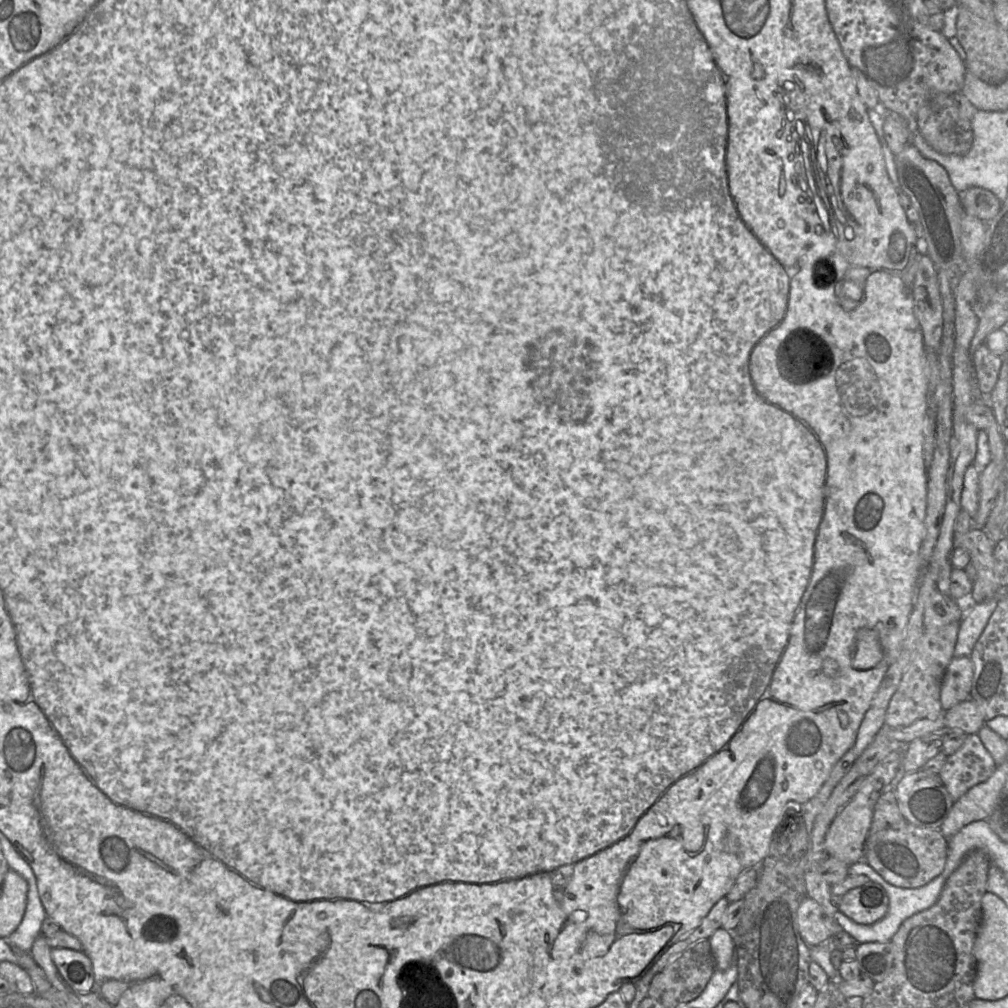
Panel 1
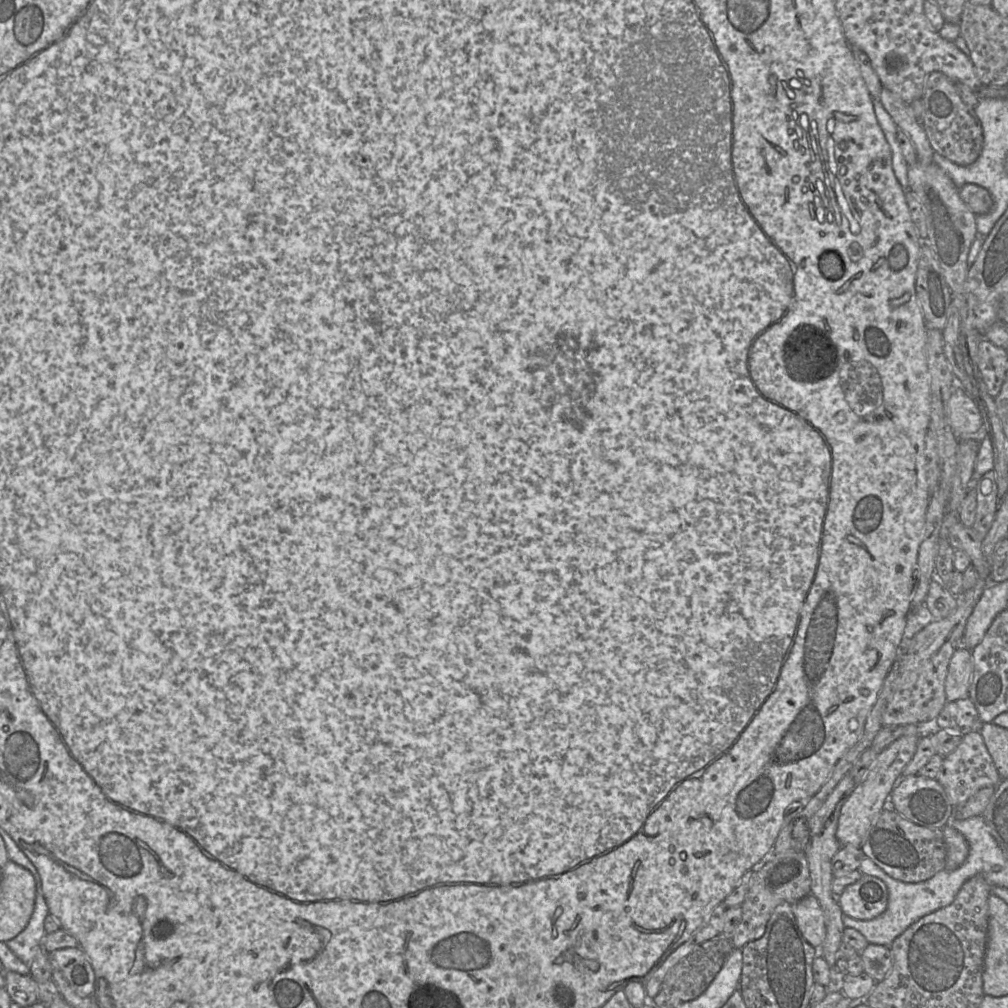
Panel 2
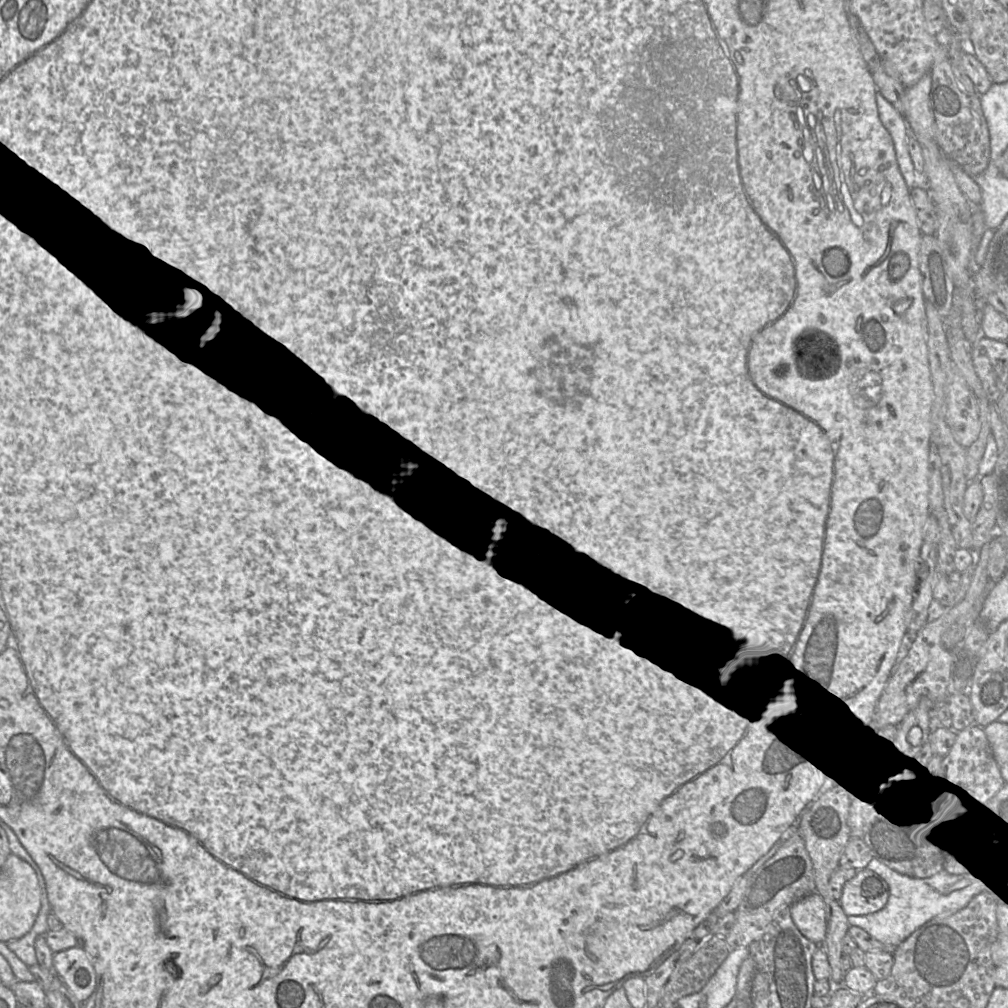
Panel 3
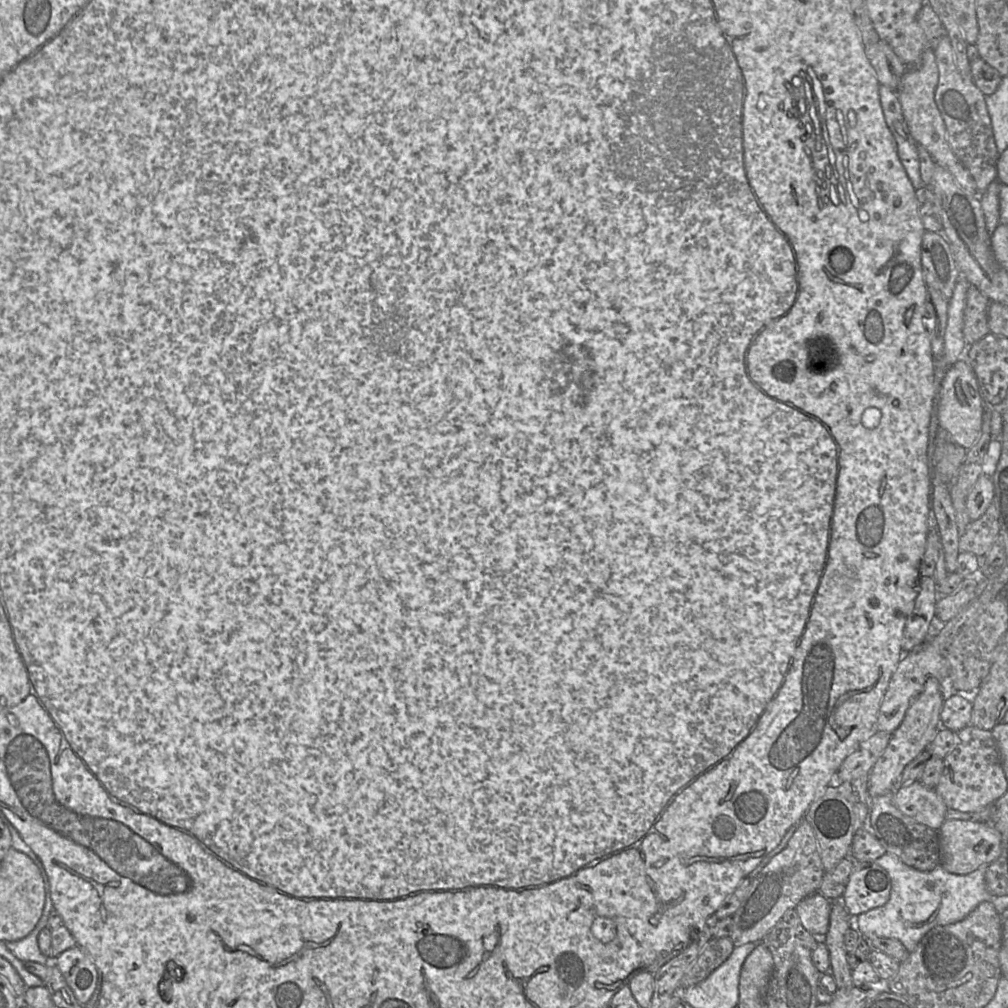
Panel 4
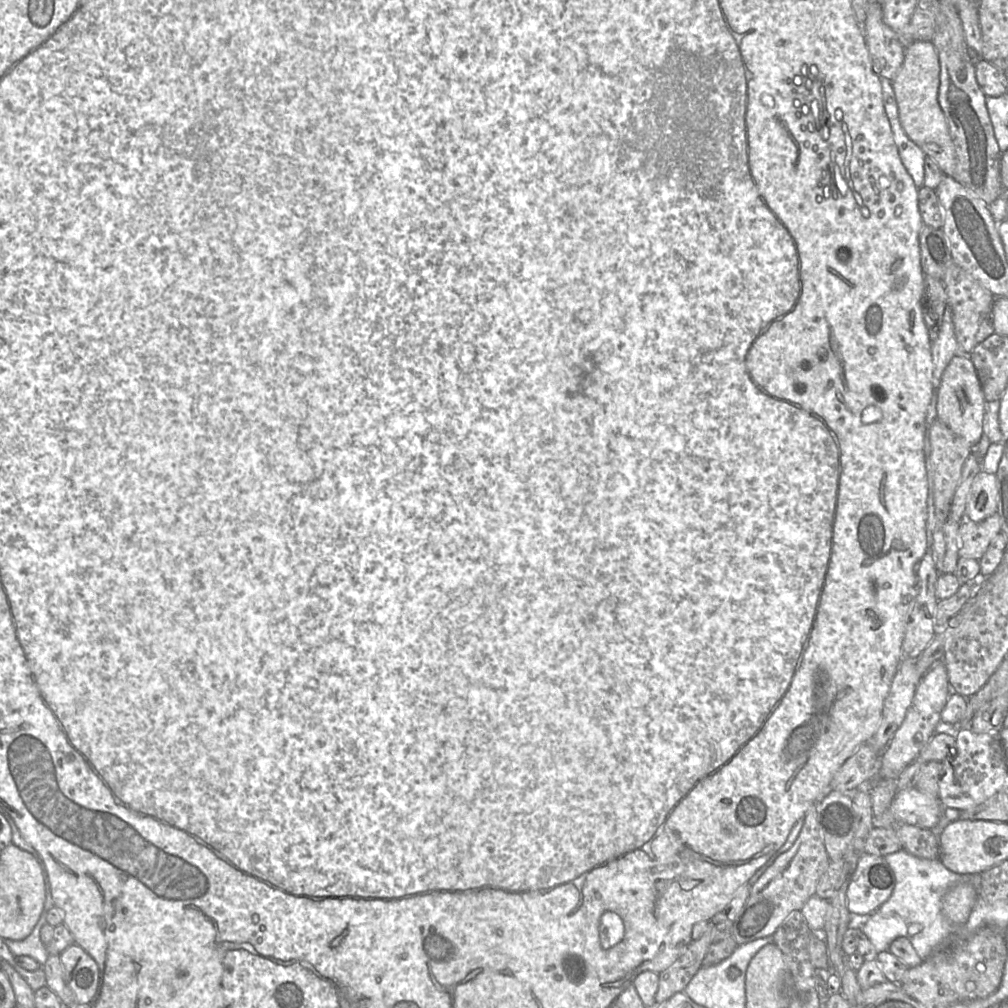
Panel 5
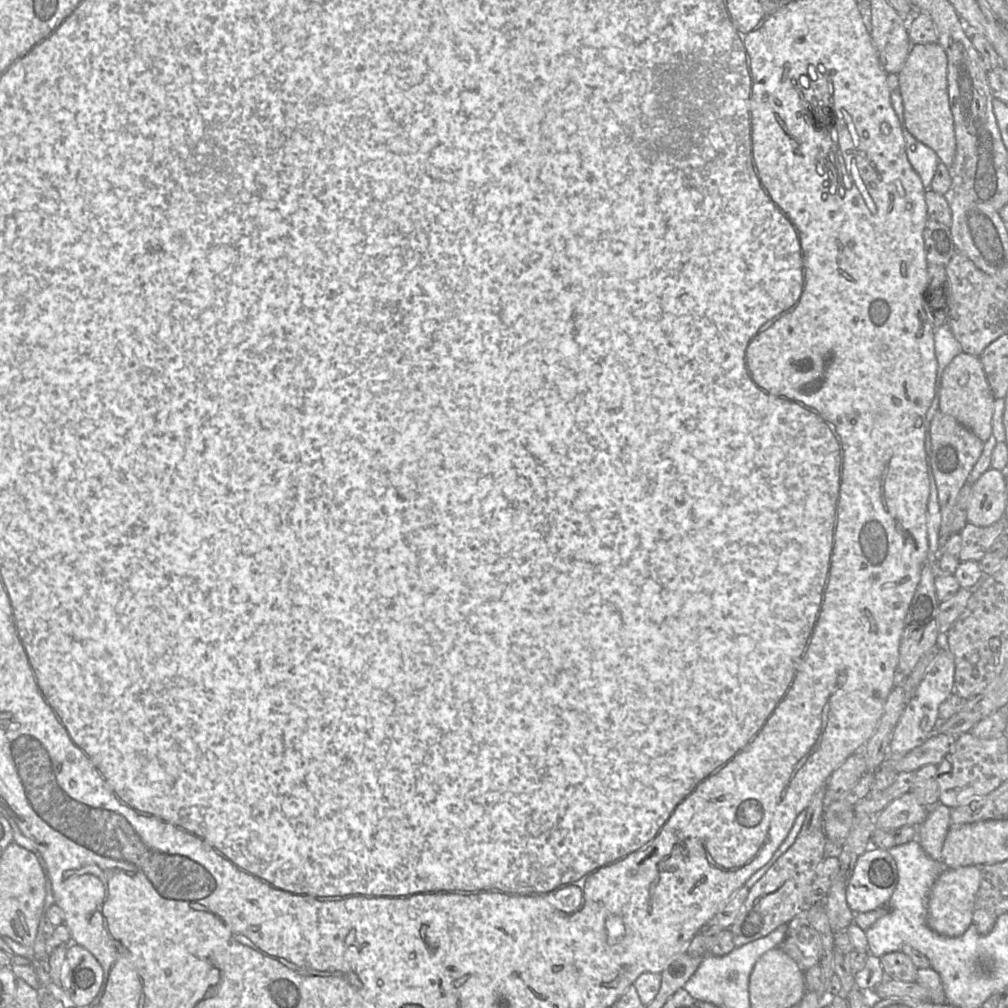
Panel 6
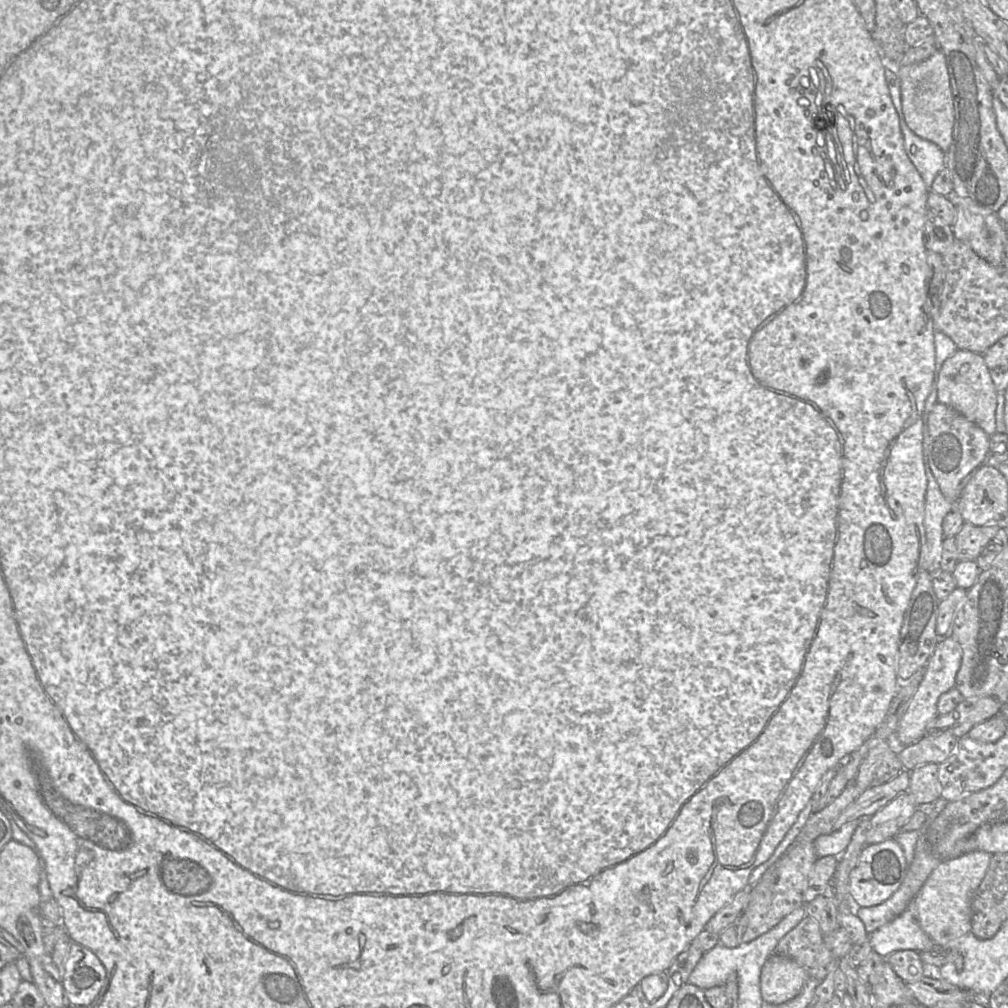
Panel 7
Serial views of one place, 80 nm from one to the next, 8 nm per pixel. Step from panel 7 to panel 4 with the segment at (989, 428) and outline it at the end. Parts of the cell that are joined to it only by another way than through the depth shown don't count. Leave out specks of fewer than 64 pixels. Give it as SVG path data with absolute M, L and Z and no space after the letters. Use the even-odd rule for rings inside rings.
M966 358L958 359L945 373L938 403L938 423L952 441L969 450L978 441L984 412L984 400L977 377Z

